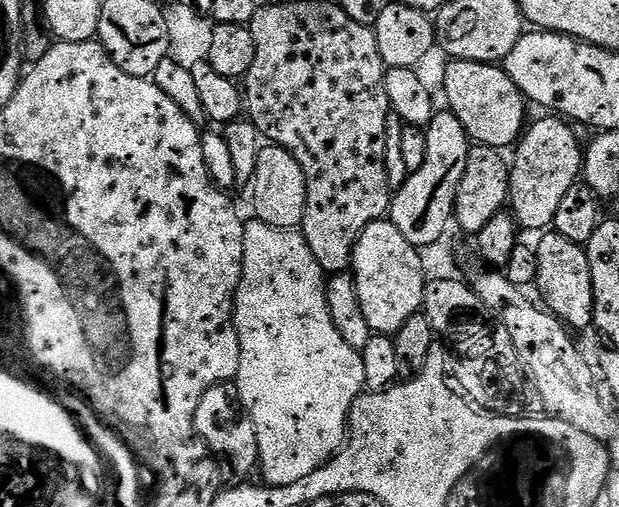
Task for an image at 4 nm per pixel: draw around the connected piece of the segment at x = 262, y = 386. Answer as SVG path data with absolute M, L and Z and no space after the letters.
M254 219L252 223L245 224L241 284L237 288L237 299L233 301L233 325L237 328L237 337L241 343L239 370L235 377L235 391L241 401L242 409L249 416L255 430L259 476L265 479L262 481L268 487L282 488L307 478L322 464L329 463L338 449L344 445L347 439L347 425L349 424L349 414L353 410L353 403L356 402L358 396L366 391L365 357L358 349L347 346L347 342L343 342L343 334L339 334L339 330L331 318L325 298L327 273L319 266L319 262L315 262L315 254L311 254L311 246L307 246L305 237L301 235L300 231L292 228L267 226L259 219Z

